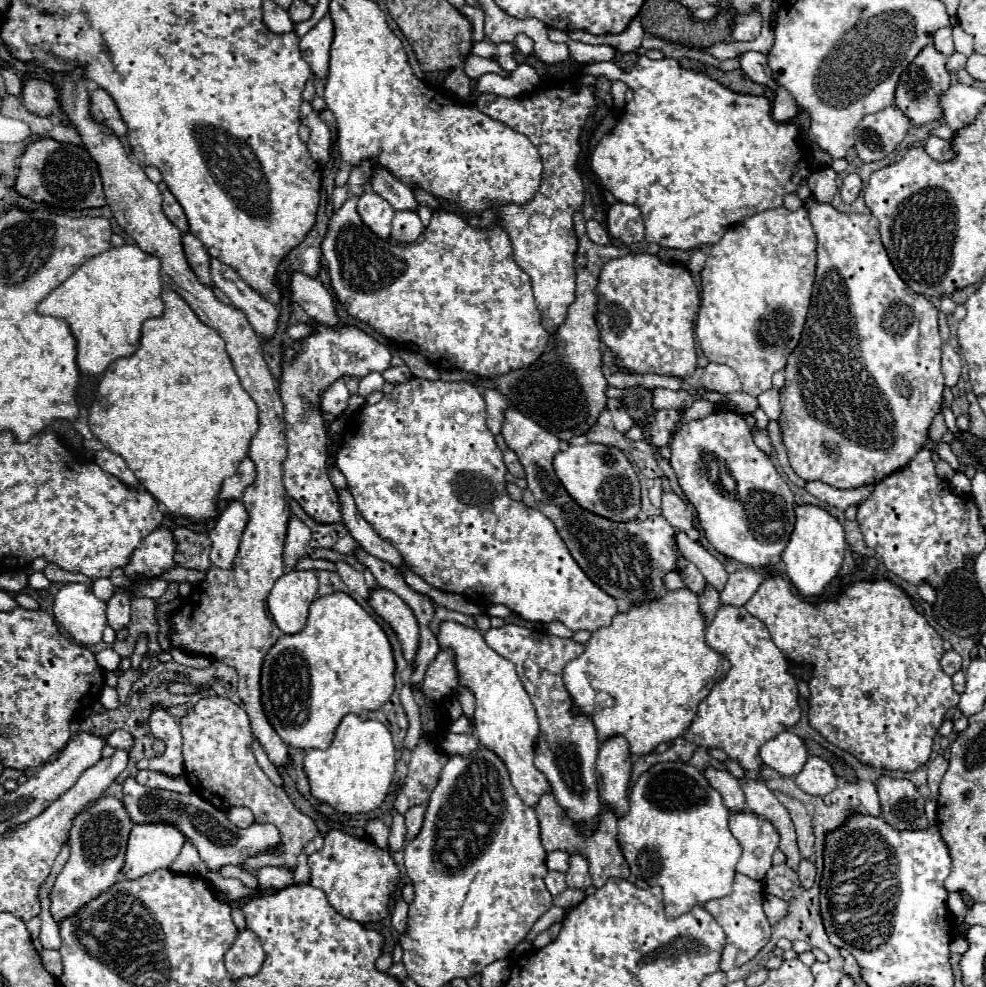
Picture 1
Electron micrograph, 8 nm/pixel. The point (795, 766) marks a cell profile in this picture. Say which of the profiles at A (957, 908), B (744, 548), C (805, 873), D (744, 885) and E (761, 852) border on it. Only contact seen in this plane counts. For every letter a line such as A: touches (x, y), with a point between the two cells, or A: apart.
A: apart
B: apart
C: apart
D: apart
E: apart

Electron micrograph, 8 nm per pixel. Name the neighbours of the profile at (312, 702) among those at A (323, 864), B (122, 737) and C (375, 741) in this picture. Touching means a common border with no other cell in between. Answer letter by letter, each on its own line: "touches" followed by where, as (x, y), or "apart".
A: apart
B: apart
C: touches (335, 731)

